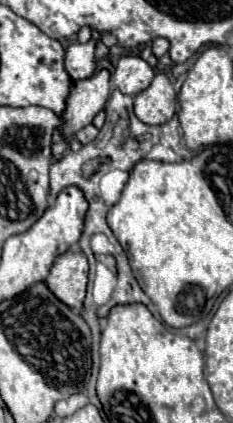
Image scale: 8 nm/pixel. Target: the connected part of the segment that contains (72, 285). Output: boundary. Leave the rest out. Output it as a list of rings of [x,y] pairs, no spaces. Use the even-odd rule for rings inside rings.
[[[67,251],[53,263],[53,269],[45,279],[45,285],[61,303],[69,305],[69,309],[79,311],[85,301],[87,281],[89,281],[87,257],[81,251],[79,253]]]

